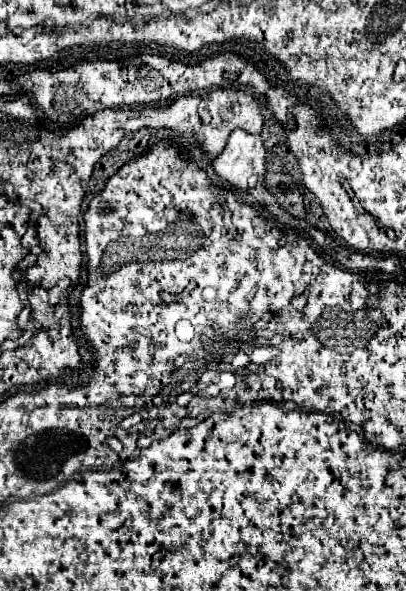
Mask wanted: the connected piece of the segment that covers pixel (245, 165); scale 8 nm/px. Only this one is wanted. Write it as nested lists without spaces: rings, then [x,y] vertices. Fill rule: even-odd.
[[[234,130],[234,132],[230,134],[230,138],[228,138],[228,142],[226,142],[226,148],[222,150],[222,154],[216,156],[216,160],[212,162],[218,180],[224,182],[224,184],[228,184],[228,186],[232,186],[234,190],[242,190],[242,192],[248,192],[250,196],[254,196],[254,206],[256,206],[256,208],[260,208],[260,210],[268,208],[268,212],[270,212],[274,218],[278,218],[278,216],[288,216],[286,212],[276,210],[276,206],[274,206],[274,202],[276,202],[274,196],[268,194],[266,188],[264,188],[264,184],[262,184],[262,182],[264,182],[264,172],[266,172],[264,164],[266,164],[266,150],[264,150],[262,138],[260,138],[260,136],[254,136],[254,134],[248,134],[248,132],[244,132],[244,130]]]

